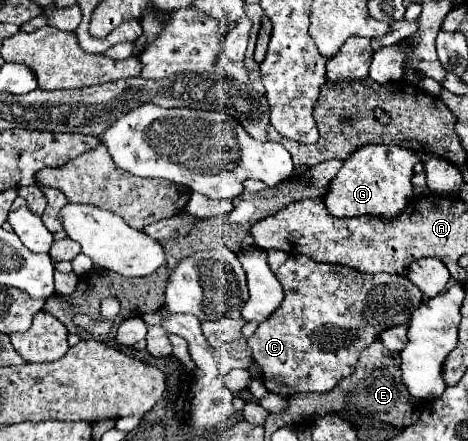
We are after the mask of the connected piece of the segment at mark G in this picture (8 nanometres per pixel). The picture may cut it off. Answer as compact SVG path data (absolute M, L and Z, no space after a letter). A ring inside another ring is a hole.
M362 146L350 158L344 160L344 166L338 170L336 178L330 180L328 192L322 198L326 210L334 218L356 218L356 216L372 216L384 222L400 218L412 200L412 176L414 164L420 156L412 150L400 146Z

